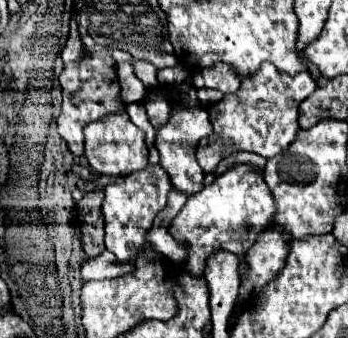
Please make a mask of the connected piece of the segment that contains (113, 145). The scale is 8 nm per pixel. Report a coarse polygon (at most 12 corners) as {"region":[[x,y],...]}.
{"region":[[124,107],[86,125],[84,155],[100,175],[148,165],[144,131]]}

